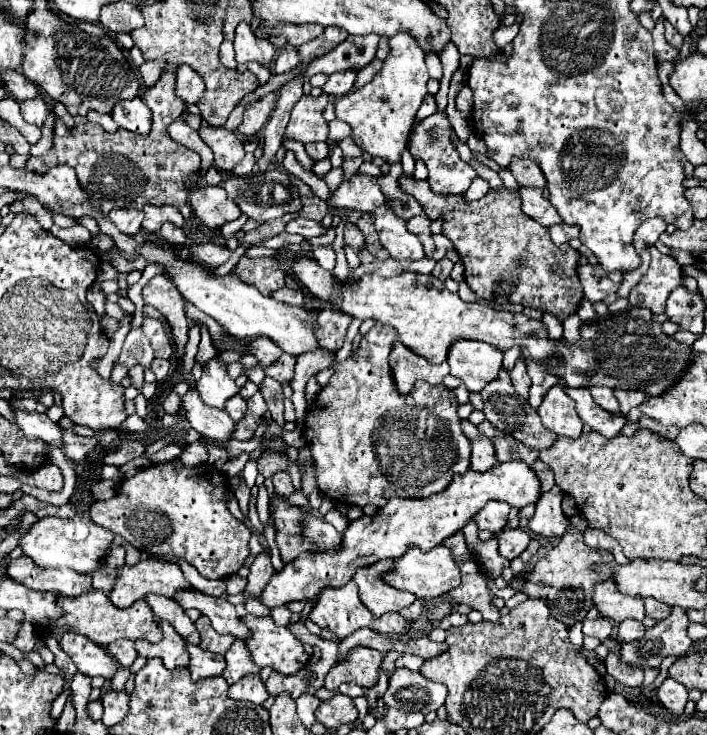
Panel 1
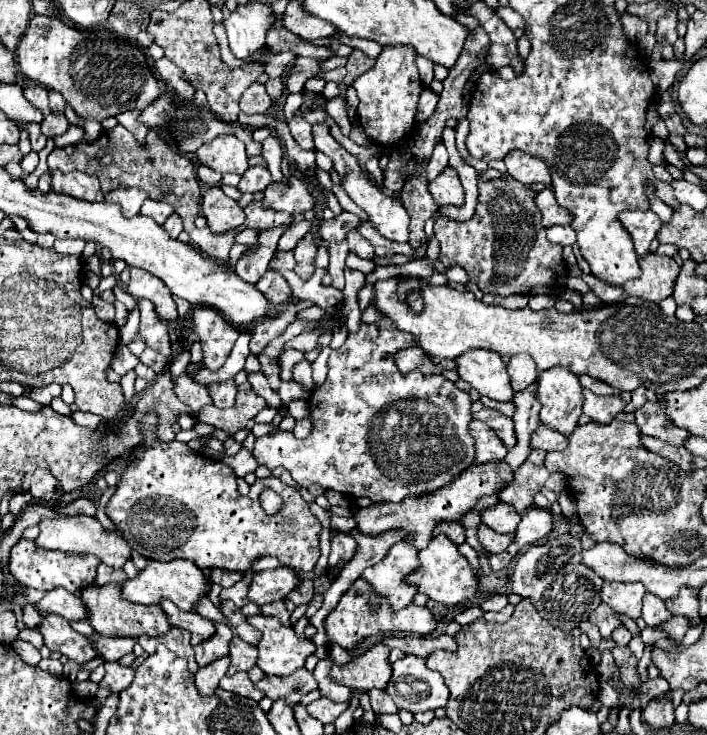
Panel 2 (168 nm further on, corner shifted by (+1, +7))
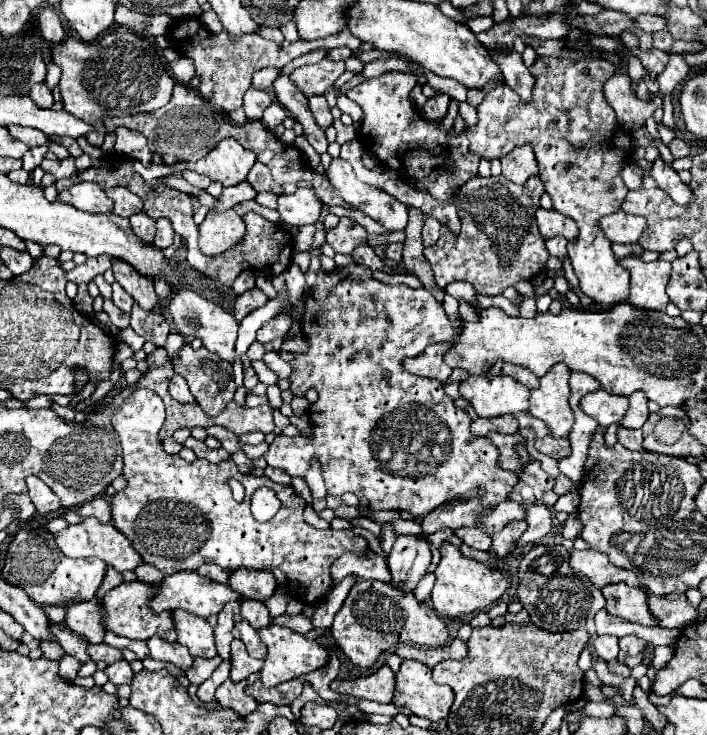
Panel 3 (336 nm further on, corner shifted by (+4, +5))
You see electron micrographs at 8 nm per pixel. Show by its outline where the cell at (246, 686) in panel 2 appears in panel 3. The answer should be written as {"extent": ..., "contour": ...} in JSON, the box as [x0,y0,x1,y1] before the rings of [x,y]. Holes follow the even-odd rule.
{"extent":[216,680,258,718],"contour":[[[226,680],[218,690],[216,690],[216,700],[222,708],[232,708],[234,712],[238,712],[242,718],[248,716],[252,710],[256,710],[258,702],[252,700],[250,696],[244,694],[244,682],[232,682]]]}

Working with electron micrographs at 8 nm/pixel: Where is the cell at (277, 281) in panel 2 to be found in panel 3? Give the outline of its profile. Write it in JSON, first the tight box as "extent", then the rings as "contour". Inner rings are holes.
{"extent":[232,288,268,322],"contour":[[[258,288],[244,292],[242,296],[238,296],[238,298],[234,300],[234,308],[232,308],[232,310],[234,310],[234,318],[236,318],[238,322],[242,322],[242,318],[244,318],[246,314],[250,314],[252,310],[264,306],[266,300],[268,300],[266,294],[260,292]]]}

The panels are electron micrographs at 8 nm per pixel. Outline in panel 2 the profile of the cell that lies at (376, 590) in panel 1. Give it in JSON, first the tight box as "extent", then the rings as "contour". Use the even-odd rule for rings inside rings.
{"extent":[363,542,417,610],"contour":[[[397,542],[379,564],[363,572],[363,578],[373,586],[373,590],[377,590],[377,594],[389,600],[393,610],[401,610],[411,604],[411,598],[415,594],[415,588],[403,584],[401,580],[415,568],[417,550],[407,542]]]}

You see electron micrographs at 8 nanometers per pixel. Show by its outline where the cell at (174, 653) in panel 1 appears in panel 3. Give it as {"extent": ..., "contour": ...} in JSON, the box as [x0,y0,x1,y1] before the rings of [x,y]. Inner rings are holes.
{"extent":[146,636,194,670],"contour":[[[154,636],[146,644],[150,648],[150,656],[152,658],[170,662],[170,664],[174,664],[180,670],[188,670],[192,666],[192,662],[194,662],[194,658],[190,656],[188,648],[182,646],[182,644],[178,644],[178,642],[166,642],[166,640]]]}

